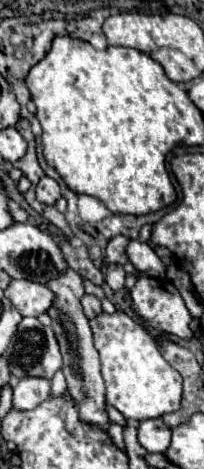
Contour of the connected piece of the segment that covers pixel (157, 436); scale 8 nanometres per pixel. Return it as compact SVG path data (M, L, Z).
M160 418L154 420L140 420L138 424L138 442L146 452L166 452L170 444L170 428L160 424Z

